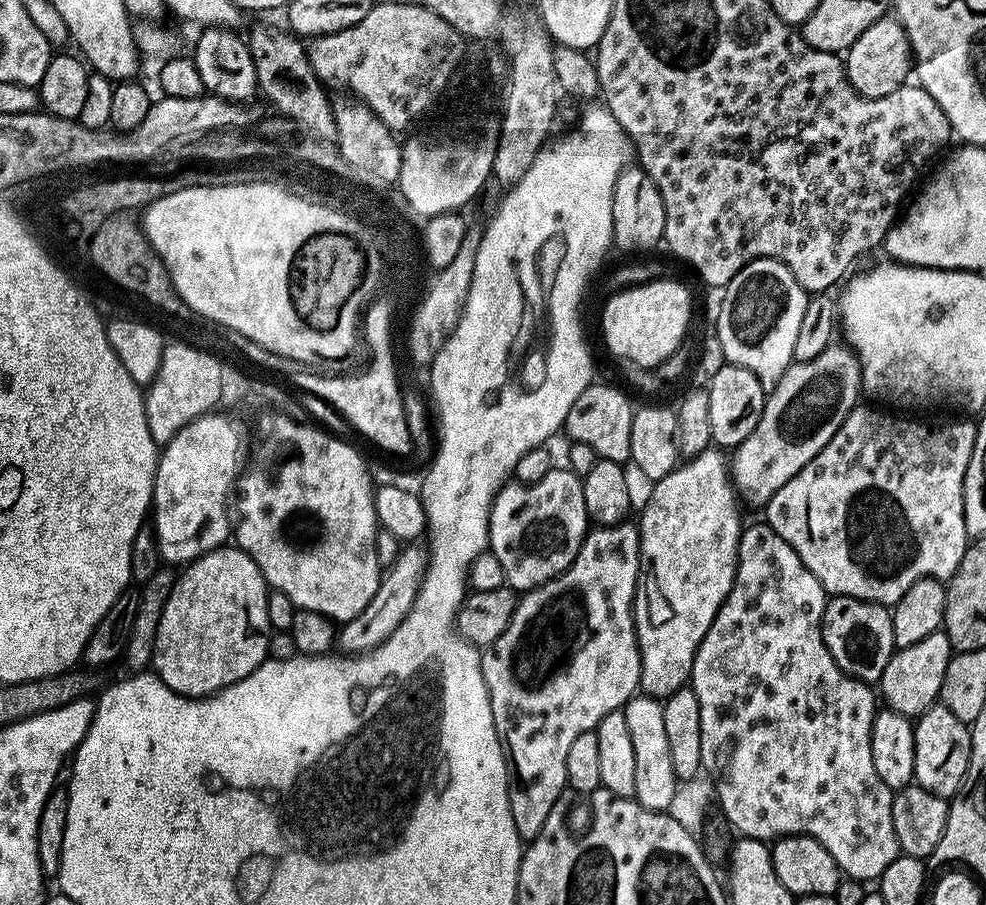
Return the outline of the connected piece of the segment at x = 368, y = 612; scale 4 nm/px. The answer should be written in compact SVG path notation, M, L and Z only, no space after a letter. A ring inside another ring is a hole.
M416 546L401 547L396 555L396 560L391 568L387 569L380 577L380 585L374 594L374 598L354 619L347 621L339 629L338 647L340 646L344 654L363 654L379 648L380 643L386 640L390 634L406 617L408 611L412 609L412 604L416 600L416 595L421 591L421 584L426 573L426 558L424 562L424 552Z

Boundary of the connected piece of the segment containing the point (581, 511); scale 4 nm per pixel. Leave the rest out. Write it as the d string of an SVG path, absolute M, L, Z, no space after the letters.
M551 470L540 480L508 484L504 489L501 487L492 499L491 507L488 510L488 548L492 555L498 558L498 562L502 566L507 587L513 590L536 588L540 584L545 584L547 580L552 580L554 577L560 575L560 573L566 571L566 569L574 562L576 555L580 552L580 548L584 545L584 537L587 536L590 531L590 517L586 510L586 498L584 497L584 486L581 477L577 476L576 473L571 470L563 471L564 472Z

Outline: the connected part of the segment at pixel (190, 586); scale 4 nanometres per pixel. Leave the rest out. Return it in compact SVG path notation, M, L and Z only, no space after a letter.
M221 546L214 552L207 552L179 573L158 622L151 667L155 675L179 696L213 696L215 692L221 692L223 688L229 688L234 682L249 676L268 656L270 629L266 618L266 598L269 585L246 553L241 552L239 547L228 547Z

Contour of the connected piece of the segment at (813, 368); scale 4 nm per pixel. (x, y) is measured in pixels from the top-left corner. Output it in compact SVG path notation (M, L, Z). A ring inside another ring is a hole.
M833 342L828 345L818 358L810 362L797 364L793 362L790 367L782 374L782 378L776 384L775 388L767 393L762 410L762 418L758 426L735 449L736 458L732 460L732 472L735 483L739 489L748 491L749 496L754 500L767 502L772 499L794 474L802 470L834 438L834 434L842 426L842 422L851 414L852 409L857 407L859 396L862 396L862 360L851 347L843 348L839 342Z

